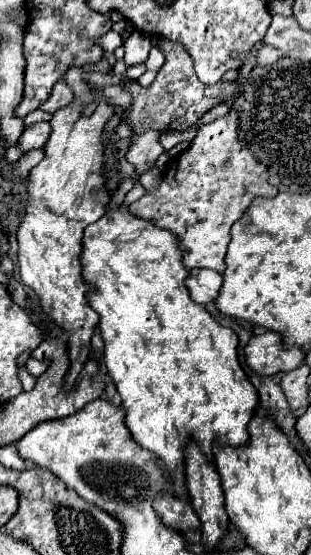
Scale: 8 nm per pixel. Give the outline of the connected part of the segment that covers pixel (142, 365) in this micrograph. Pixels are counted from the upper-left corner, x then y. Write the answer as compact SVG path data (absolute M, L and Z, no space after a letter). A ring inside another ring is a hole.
M125 204L115 210L107 206L103 218L85 228L81 266L83 280L89 286L87 300L99 314L99 334L105 342L105 366L123 400L121 406L127 412L125 424L135 442L153 452L159 462L167 466L175 494L189 498L183 480L181 452L187 438L193 438L209 460L213 460L211 442L215 438L229 446L247 442L247 422L259 398L239 366L239 338L231 328L217 324L205 306L191 300L185 286L189 270L183 266L183 250L177 234L131 214Z

